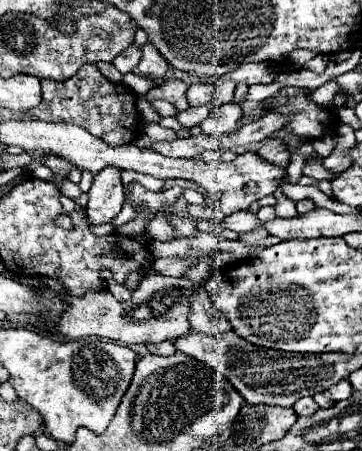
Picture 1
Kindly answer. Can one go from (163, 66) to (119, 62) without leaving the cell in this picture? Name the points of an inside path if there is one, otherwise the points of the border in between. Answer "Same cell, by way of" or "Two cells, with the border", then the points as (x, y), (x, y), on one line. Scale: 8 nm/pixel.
Two cells, with the border (132, 72), (132, 70), (134, 70), (134, 68), (136, 68), (136, 66), (138, 66), (138, 64), (140, 63), (141, 47)

